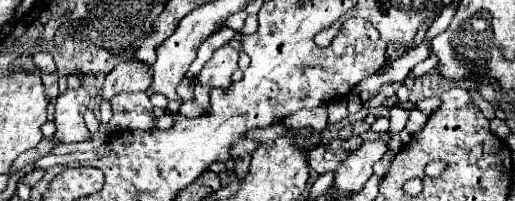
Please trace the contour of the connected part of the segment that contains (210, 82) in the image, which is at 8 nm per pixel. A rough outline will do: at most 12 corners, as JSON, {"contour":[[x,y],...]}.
{"contour":[[221,46],[195,78],[195,102],[225,88],[237,70],[237,50]]}

